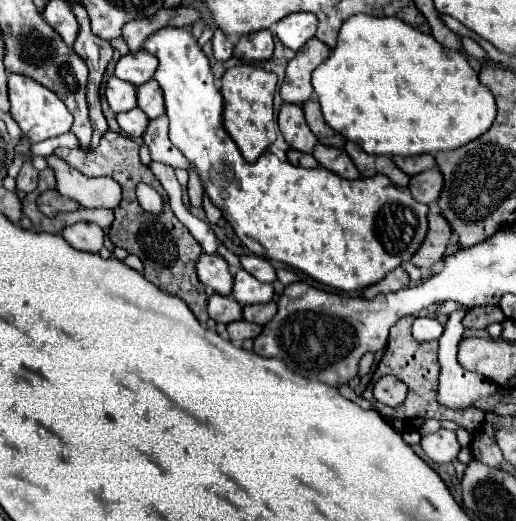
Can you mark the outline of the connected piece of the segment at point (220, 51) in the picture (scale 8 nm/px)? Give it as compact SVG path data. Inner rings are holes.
M221 30L213 34L213 54L217 60L229 60L233 56L233 40L227 38Z

